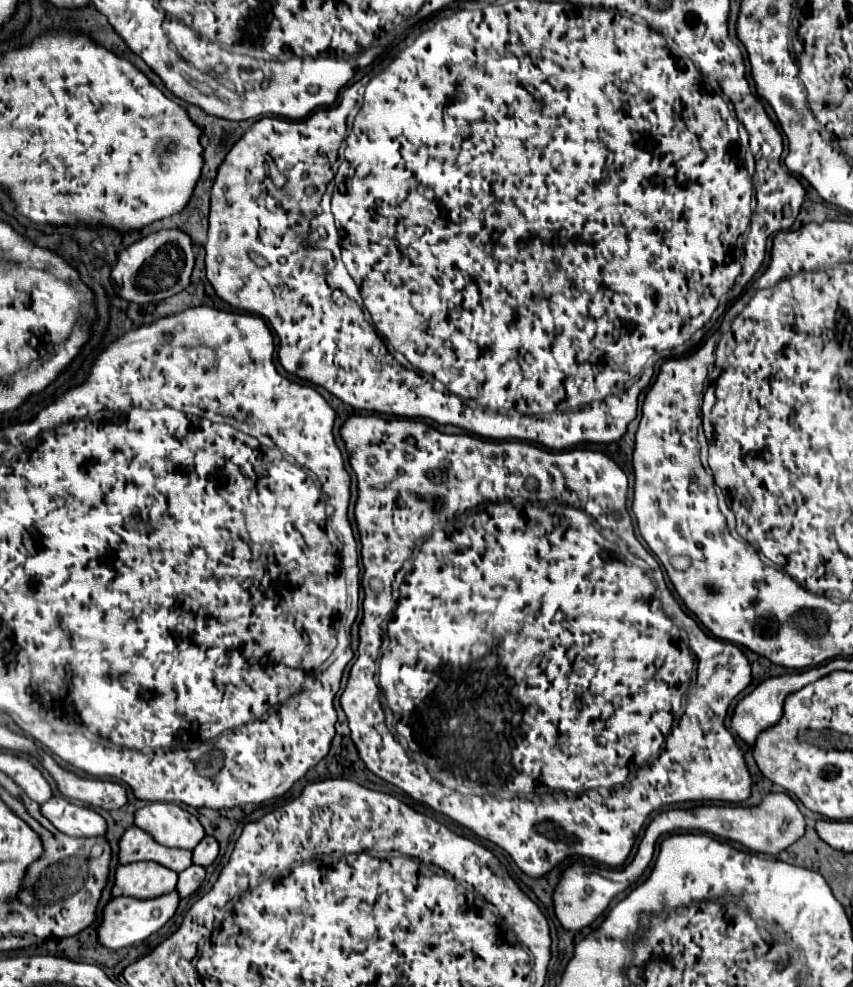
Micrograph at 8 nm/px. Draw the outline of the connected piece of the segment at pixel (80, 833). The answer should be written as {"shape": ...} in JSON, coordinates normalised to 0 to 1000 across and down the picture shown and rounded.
{"shape":[[[60,807],[48,816],[48,824],[81,848],[116,848],[123,846],[123,830],[100,816],[88,816],[74,807]]]}

